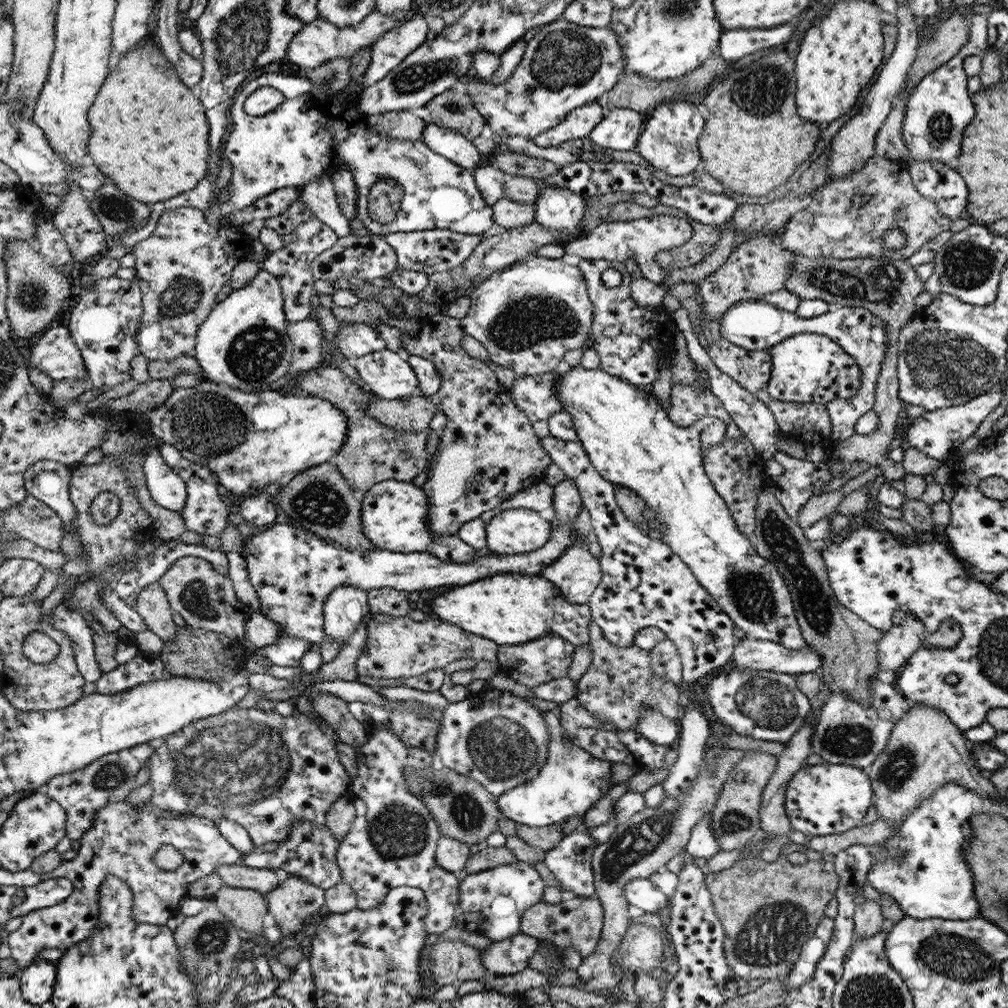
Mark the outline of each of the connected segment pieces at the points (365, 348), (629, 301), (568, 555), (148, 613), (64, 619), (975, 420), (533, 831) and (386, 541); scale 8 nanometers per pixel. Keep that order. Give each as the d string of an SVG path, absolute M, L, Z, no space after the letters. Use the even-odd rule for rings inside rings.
M342 324L337 333L341 353L351 360L387 348L386 341L378 329L370 324Z
M581 260L578 264L584 279L586 280L586 289L590 301L593 305L593 323L592 331L590 334L591 340L589 345L593 345L596 348L596 354L600 356L599 370L616 376L619 380L624 380L629 384L635 385L636 387L642 387L649 389L654 382L657 382L661 372L660 360L662 358L668 358L670 360L670 372L672 369L672 336L674 332L678 332L674 320L671 319L671 314L663 306L652 307L652 306L640 306L632 299L630 289L635 276L631 276L624 263L612 262L608 260ZM606 268L616 268L623 277L622 284L617 288L607 288L602 284L602 272Z
M582 504L579 518L576 521L573 521L572 527L578 531L574 546L568 548L568 550L566 550L556 562L548 564L548 566L540 572L540 576L551 580L556 584L556 586L560 588L560 592L562 592L564 598L566 598L568 602L572 602L572 604L587 604L587 602L590 601L592 593L596 590L596 587L602 580L602 573L600 565L598 564L598 559L588 551L587 544L589 543L589 536L593 534L593 530L587 510L588 508L584 507L584 504Z
M152 582L140 592L136 608L138 614L146 621L150 633L159 643L172 641L179 634L179 628L174 623L172 615L175 613L168 600L163 585Z
M61 602L53 608L51 618L56 628L63 629L75 642L78 668L87 677L88 682L96 682L103 678L105 673L95 660L94 630L87 624L82 614L72 611L65 602Z
M1000 382L978 395L976 398L956 406L927 411L926 414L914 418L913 423L906 430L905 446L912 446L926 453L930 458L943 461L958 452L962 442L978 430L978 426L997 406L1000 406L1004 395L1004 384Z
M568 818L568 820L562 820L562 822L543 827L518 824L517 836L544 854L556 847L565 836L577 830L582 825L582 822L583 820L580 820L580 818Z
M384 480L375 484L368 492L356 493L362 505L362 531L376 548L394 552L429 552L443 561L467 563L474 559L475 549L464 543L457 534L432 538L429 525L428 496L421 486L412 481Z

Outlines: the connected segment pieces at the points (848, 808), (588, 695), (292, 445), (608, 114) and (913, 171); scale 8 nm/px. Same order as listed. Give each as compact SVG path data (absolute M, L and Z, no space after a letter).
M804 764L785 786L784 806L792 829L810 837L826 836L861 826L873 797L869 776L861 768L844 764Z
M590 620L589 648L592 651L592 662L588 670L577 680L576 699L584 705L593 716L600 717L607 724L612 724L609 731L637 730L637 711L640 707L656 707L660 709L664 717L675 720L682 713L678 702L686 704L686 696L680 698L678 684L668 682L664 678L652 675L652 660L649 651L635 644L627 647L618 647L604 639L602 629Z
M202 379L201 384L193 388L176 388L175 392L172 392L168 397L168 400L165 400L164 404L161 404L158 408L149 411L147 417L149 429L154 433L159 443L166 441L166 443L174 445L180 451L182 457L196 463L198 466L208 467L216 480L218 480L218 486L222 485L226 487L226 489L237 494L237 496L247 496L248 494L252 494L254 490L261 490L264 486L280 482L280 479L290 472L298 472L313 467L314 465L328 463L330 458L335 458L339 454L339 450L344 446L348 434L348 421L343 409L338 405L332 404L332 401L324 400L323 397L296 394L293 392L282 395L269 388L260 392L244 392L243 390L238 392L238 390L228 387L226 384L215 384L205 379Z
M614 108L604 112L602 120L589 134L590 140L602 148L636 150L645 116L629 108Z
M914 160L908 170L916 190L938 204L938 212L950 220L966 215L968 187L958 170L938 160L919 162Z

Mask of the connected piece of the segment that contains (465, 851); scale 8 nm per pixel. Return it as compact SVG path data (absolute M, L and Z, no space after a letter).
M441 836L437 842L435 862L449 872L459 873L465 869L466 862L474 851L475 849L464 842Z

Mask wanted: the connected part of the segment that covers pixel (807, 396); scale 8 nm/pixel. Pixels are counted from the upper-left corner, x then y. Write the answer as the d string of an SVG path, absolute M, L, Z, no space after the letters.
M801 332L768 349L772 357L768 394L774 400L826 404L836 398L850 398L861 389L863 373L852 355L828 336Z

